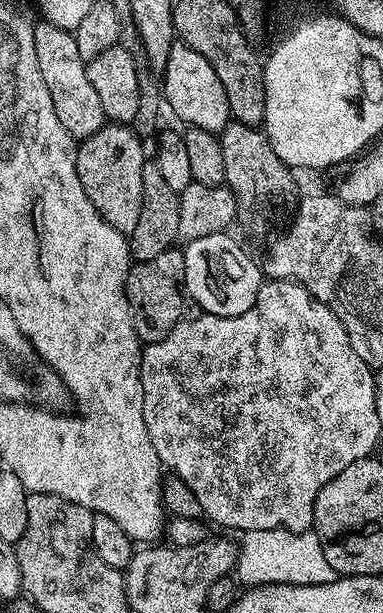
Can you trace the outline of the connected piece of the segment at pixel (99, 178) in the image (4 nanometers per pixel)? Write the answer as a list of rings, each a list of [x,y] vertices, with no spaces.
[[[108,123],[97,131],[97,135],[82,138],[77,145],[77,179],[89,195],[89,203],[97,207],[101,219],[117,231],[130,235],[137,227],[143,202],[143,154],[144,142],[131,125]]]

